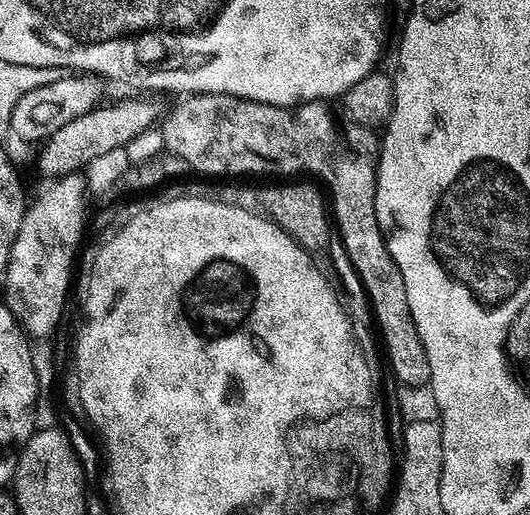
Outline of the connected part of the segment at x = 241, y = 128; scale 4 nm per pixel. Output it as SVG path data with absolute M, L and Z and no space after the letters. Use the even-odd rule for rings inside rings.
M192 94L181 99L182 103L171 112L161 123L162 126L162 142L167 151L186 161L187 167L191 171L199 170L202 174L290 174L286 176L306 176L302 174L315 174L319 178L319 183L327 182L330 185L330 194L328 190L328 198L332 203L332 222L336 227L336 234L342 237L342 246L346 249L346 258L350 261L352 269L358 273L358 278L362 281L362 286L366 289L366 298L370 301L370 306L374 309L374 318L378 321L378 330L382 333L382 342L386 345L386 358L390 361L389 373L404 386L425 386L430 380L430 365L428 364L428 352L424 348L424 344L420 340L420 332L416 332L416 324L412 320L412 312L408 308L408 292L404 292L404 276L400 276L400 268L396 268L396 260L392 260L392 256L386 247L386 237L382 235L382 229L378 223L376 216L376 180L378 179L378 148L379 139L376 137L375 131L368 126L356 126L347 124L345 121L337 122L334 114L329 110L325 101L320 102L304 102L293 108L289 106L273 106L272 104L264 104L256 100L248 100L247 98L237 98L231 94Z

